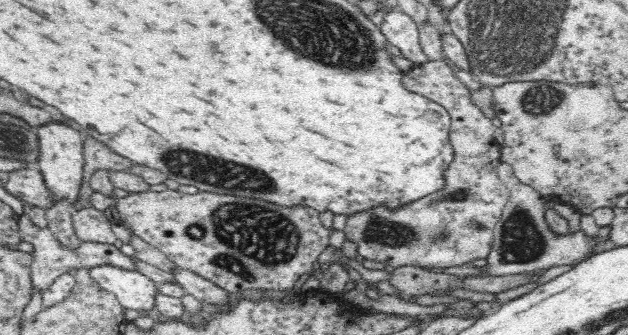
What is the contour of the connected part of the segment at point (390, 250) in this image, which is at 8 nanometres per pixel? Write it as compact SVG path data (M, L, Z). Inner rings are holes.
M428 60L414 64L411 69L401 71L402 84L407 90L442 105L451 118L449 142L453 155L447 169L443 169L444 187L437 193L431 193L423 199L417 199L397 208L389 208L380 203L375 208L356 212L347 217L344 229L349 241L357 244L358 254L369 260L384 263L385 266L417 266L417 267L455 267L469 265L477 259L485 259L494 243L494 228L498 223L502 210L510 199L510 190L499 180L495 171L502 161L498 152L499 146L493 138L496 127L485 114L469 102L469 90L453 74L454 67L445 60Z

